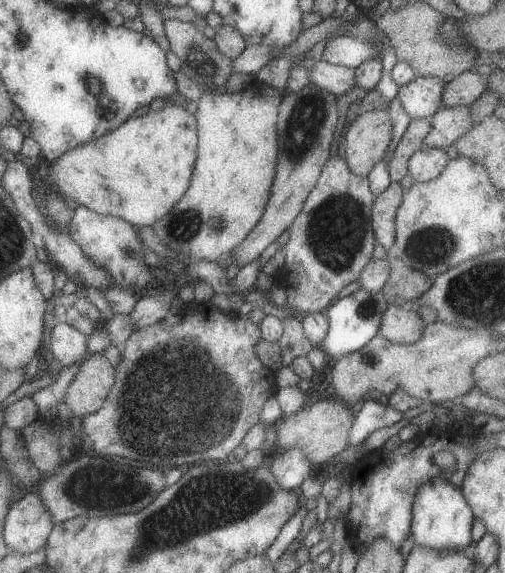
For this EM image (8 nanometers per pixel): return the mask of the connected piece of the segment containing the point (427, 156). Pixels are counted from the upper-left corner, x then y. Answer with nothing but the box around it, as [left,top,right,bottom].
[407,147,449,182]

